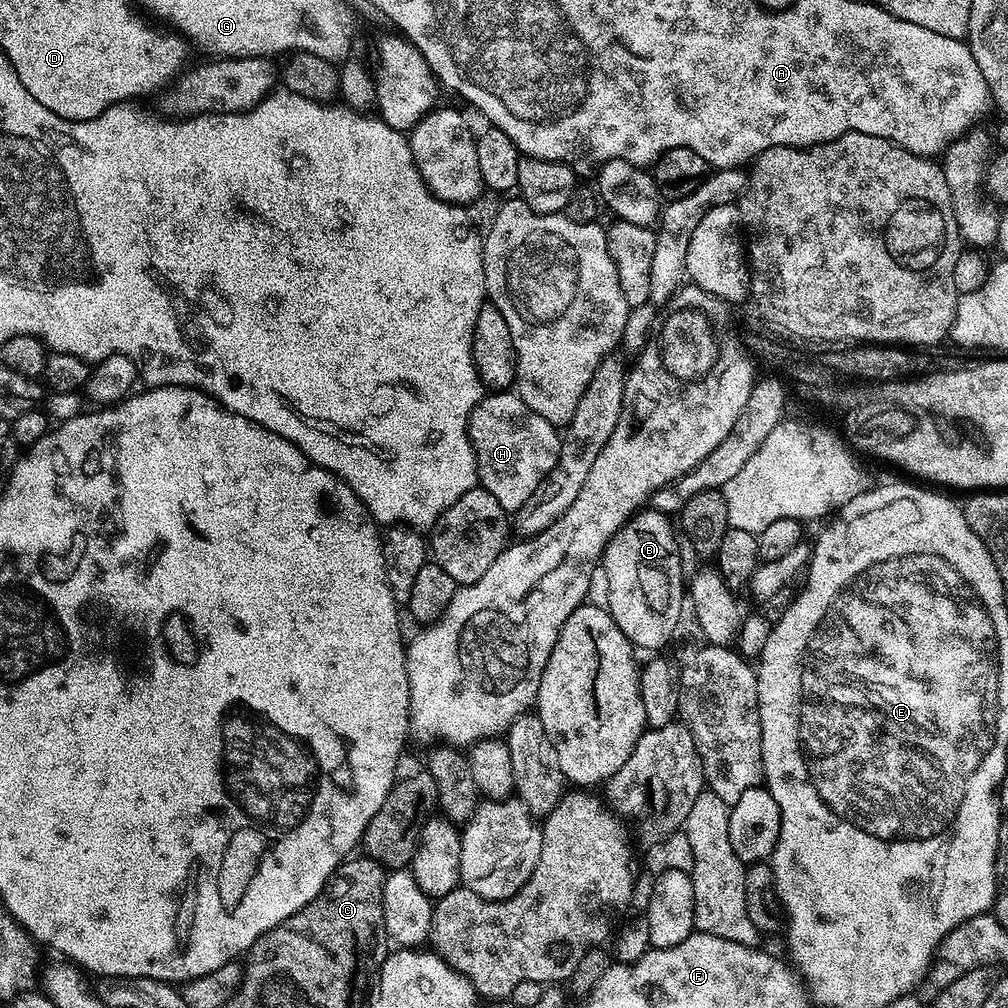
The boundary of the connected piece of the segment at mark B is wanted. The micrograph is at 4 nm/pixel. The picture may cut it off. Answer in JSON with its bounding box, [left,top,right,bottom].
[602,510,686,649]

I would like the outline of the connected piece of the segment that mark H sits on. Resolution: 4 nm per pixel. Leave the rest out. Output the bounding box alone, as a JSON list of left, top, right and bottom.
[468,390,562,514]

